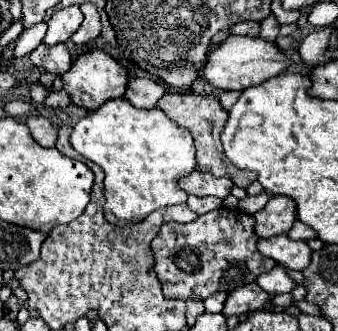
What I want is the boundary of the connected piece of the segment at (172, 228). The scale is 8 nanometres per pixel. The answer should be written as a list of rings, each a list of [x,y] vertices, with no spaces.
[[[217,208],[211,210],[203,216],[199,216],[197,220],[189,222],[189,224],[179,224],[179,222],[167,222],[161,226],[159,234],[155,236],[155,240],[151,242],[151,250],[155,256],[155,274],[161,282],[161,290],[167,298],[171,300],[205,300],[215,292],[231,292],[239,286],[251,284],[257,280],[259,274],[269,272],[275,262],[271,258],[265,258],[259,254],[259,250],[255,248],[259,236],[253,230],[255,220],[251,214],[241,212],[239,208],[229,210],[229,208]]]

